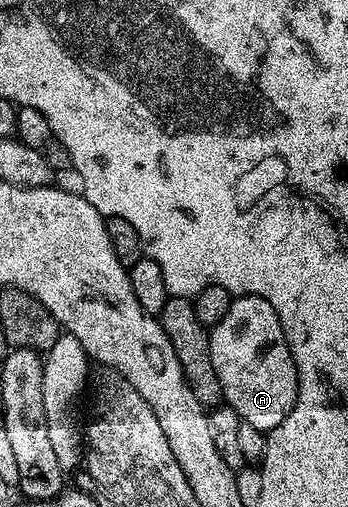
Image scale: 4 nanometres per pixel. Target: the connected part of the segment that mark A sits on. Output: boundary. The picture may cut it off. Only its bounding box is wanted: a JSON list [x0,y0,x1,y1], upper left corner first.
[208,294,298,432]

